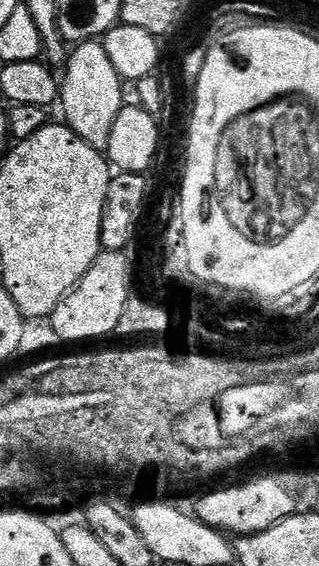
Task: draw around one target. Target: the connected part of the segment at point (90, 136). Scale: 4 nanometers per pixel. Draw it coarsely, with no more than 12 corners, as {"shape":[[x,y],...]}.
{"shape":[[99,40],[66,57],[58,105],[68,128],[104,151],[125,108]]}

